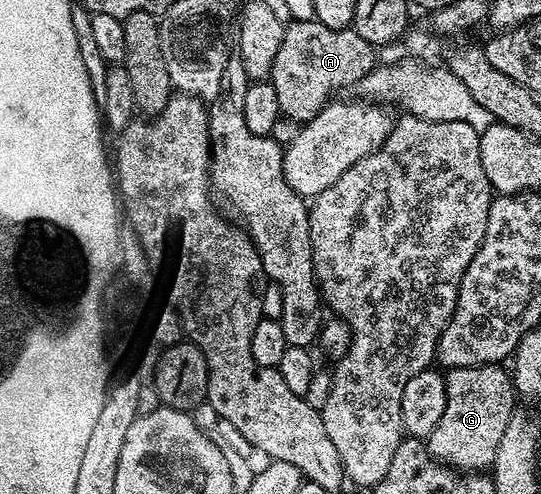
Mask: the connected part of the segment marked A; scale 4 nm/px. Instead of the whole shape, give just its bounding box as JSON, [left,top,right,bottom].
[269,19,377,125]

